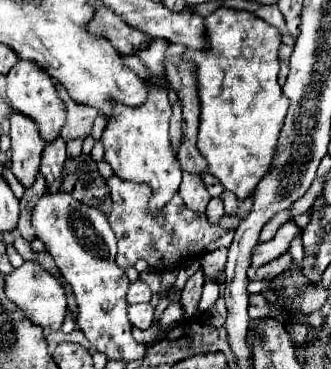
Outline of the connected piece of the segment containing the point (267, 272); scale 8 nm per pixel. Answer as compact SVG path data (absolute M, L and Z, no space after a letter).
M285 252L281 258L277 258L277 260L273 260L273 262L269 262L269 264L265 264L265 266L261 266L261 268L257 268L257 270L253 270L253 268L249 268L249 279L250 280L273 280L277 274L281 274L289 264L291 264L291 254L289 252Z

